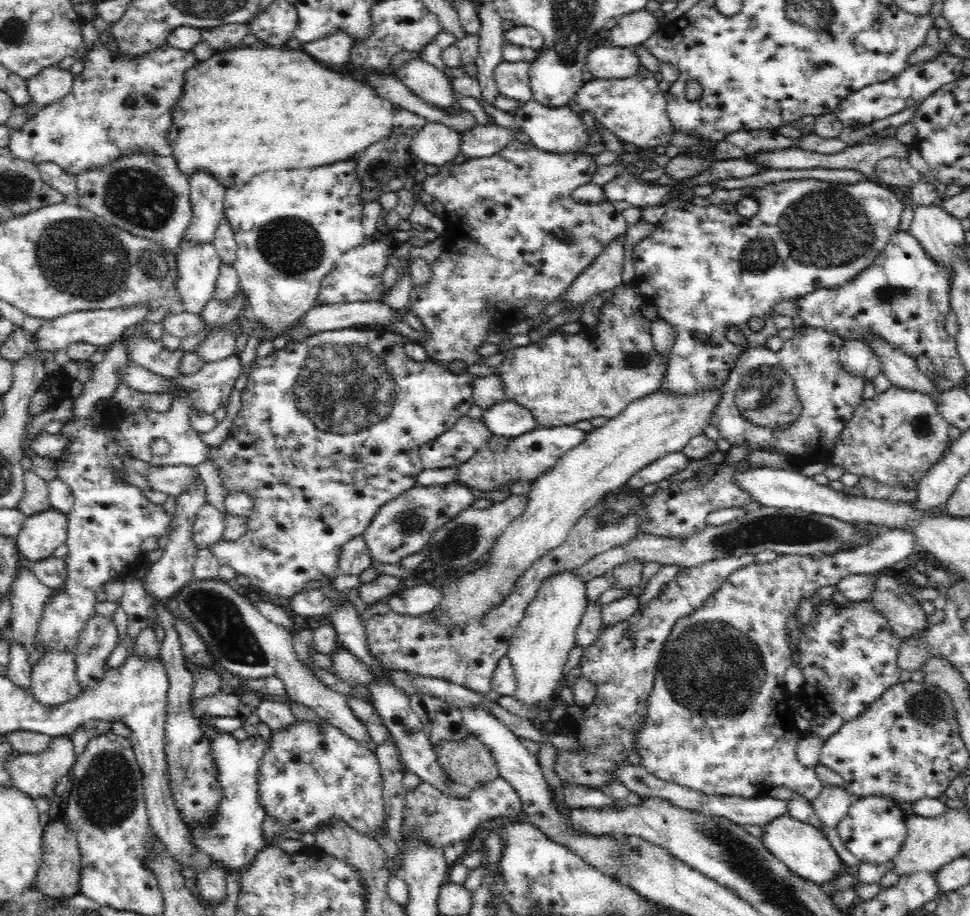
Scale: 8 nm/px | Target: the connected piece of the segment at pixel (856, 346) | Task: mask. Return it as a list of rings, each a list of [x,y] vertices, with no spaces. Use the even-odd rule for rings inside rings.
[[[845,340],[839,361],[846,373],[866,382],[872,382],[880,373],[878,357],[860,340]]]

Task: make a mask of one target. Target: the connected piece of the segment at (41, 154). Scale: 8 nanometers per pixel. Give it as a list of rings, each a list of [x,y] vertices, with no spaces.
[[[102,36],[84,50],[83,64],[82,72],[73,75],[70,94],[60,102],[42,108],[41,112],[36,117],[30,117],[22,128],[10,129],[8,151],[14,157],[36,167],[50,163],[76,177],[110,167],[121,159],[133,156],[132,154],[174,158],[173,146],[168,142],[168,132],[172,128],[176,104],[184,95],[186,72],[192,70],[196,64],[201,64],[194,50],[182,50],[162,44],[154,50],[130,57],[118,51],[107,36]]]

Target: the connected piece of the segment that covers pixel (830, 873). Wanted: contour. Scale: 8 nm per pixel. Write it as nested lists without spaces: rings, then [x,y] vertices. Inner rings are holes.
[[[787,814],[766,824],[763,827],[761,838],[771,854],[784,863],[794,874],[806,882],[813,882],[820,887],[836,880],[846,868],[820,829],[809,823],[798,821]]]

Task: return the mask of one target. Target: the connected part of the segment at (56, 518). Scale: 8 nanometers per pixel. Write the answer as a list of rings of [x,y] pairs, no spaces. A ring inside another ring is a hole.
[[[54,507],[27,516],[17,534],[17,550],[28,560],[49,557],[60,544],[65,544],[68,517]]]

